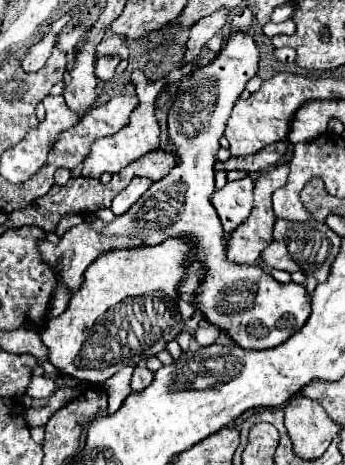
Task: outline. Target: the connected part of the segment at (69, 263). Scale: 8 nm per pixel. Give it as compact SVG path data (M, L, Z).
M235 31L235 33L231 33L231 37L225 41L219 55L209 65L201 67L197 73L191 73L191 77L187 77L179 83L177 95L169 107L169 117L167 117L169 141L177 149L177 155L181 159L179 165L173 167L167 177L163 177L161 181L155 181L139 197L139 201L135 205L131 205L131 209L127 209L127 213L117 215L111 223L105 223L101 219L83 221L83 223L71 227L59 239L57 245L45 243L43 257L45 257L47 265L51 265L51 269L61 275L61 281L55 287L55 297L51 297L49 317L59 317L67 309L71 293L81 287L85 269L91 265L91 261L95 261L95 257L99 257L99 253L107 253L111 249L133 249L133 247L143 247L143 245L159 245L159 243L163 243L163 239L169 239L169 237L183 237L183 239L187 237L193 243L193 253L189 257L189 265L193 265L197 261L207 271L201 281L199 291L195 293L195 307L201 311L201 315L207 321L211 321L221 331L225 331L239 347L243 347L243 349L273 349L273 347L281 345L283 341L287 341L293 333L297 333L305 325L305 321L309 319L309 313L311 313L311 297L309 297L305 285L297 285L293 281L279 283L263 267L239 265L239 263L227 261L227 241L223 239L225 231L221 229L219 215L209 199L211 193L215 191L213 165L215 165L215 155L219 151L219 137L225 131L225 123L229 119L233 103L239 99L247 81L253 79L257 75L257 71L259 71L257 43L253 41L253 37L249 33Z

